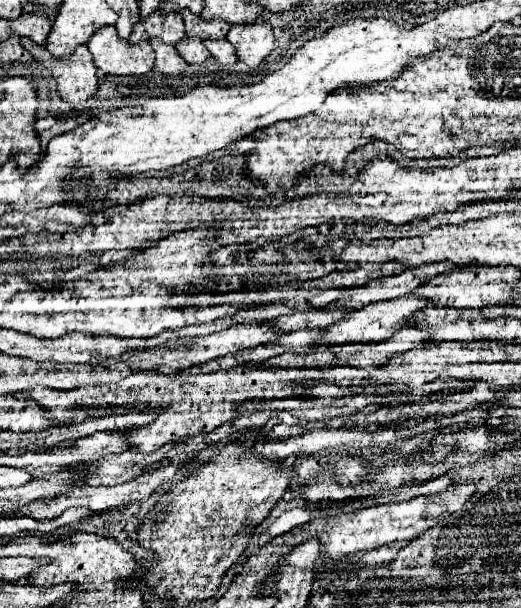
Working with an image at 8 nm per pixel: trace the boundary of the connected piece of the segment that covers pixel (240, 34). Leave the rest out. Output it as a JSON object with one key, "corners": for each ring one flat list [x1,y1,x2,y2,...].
{"corners":[[256,20,252,24,236,24,228,30,226,38,236,48,236,54,248,66,258,66,274,46,272,26,266,20]]}

